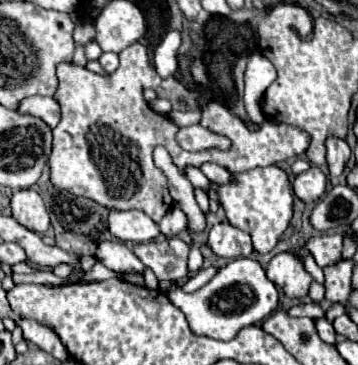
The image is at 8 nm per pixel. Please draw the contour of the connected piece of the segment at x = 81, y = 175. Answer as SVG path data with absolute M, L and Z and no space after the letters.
M135 43L127 47L119 57L121 65L115 73L111 73L109 79L73 63L63 63L57 67L59 89L55 93L55 101L61 105L61 123L53 129L53 153L49 157L51 183L55 189L91 199L113 211L139 209L159 223L171 209L173 199L167 189L167 177L153 163L153 149L159 143L177 143L175 135L179 127L171 119L151 111L143 99L145 87L157 87L161 83L161 77L149 61L147 49L141 43Z

